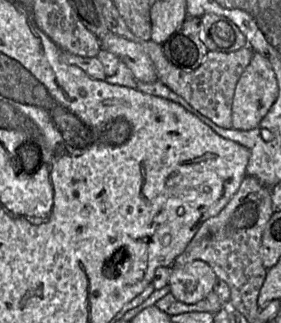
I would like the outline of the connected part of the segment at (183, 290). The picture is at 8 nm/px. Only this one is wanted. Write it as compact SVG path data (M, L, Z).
M195 260L180 267L173 267L168 286L178 301L195 304L214 292L218 277L211 266L202 260Z

